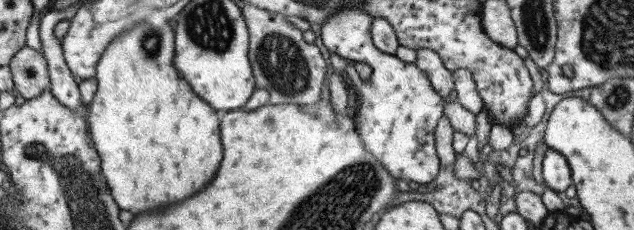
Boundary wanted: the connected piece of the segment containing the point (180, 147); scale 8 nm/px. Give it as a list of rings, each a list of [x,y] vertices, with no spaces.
[[[143,21],[114,37],[95,64],[97,86],[86,106],[84,118],[100,161],[101,176],[117,207],[129,213],[163,209],[191,197],[213,179],[221,161],[218,113],[197,97],[171,67],[173,47],[174,31],[171,27],[152,29]]]

